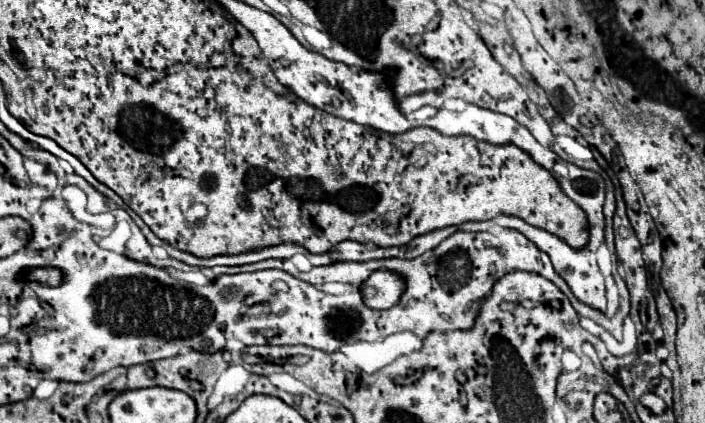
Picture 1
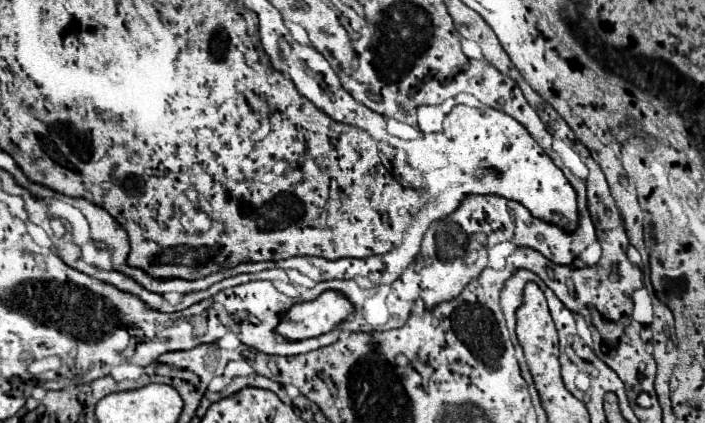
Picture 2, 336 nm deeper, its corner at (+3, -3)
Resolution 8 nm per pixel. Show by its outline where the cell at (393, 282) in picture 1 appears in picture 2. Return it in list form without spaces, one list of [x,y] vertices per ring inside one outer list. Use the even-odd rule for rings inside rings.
[[[337,290],[323,292],[313,302],[295,304],[277,326],[277,334],[285,340],[303,340],[335,330],[355,312],[351,300]]]

